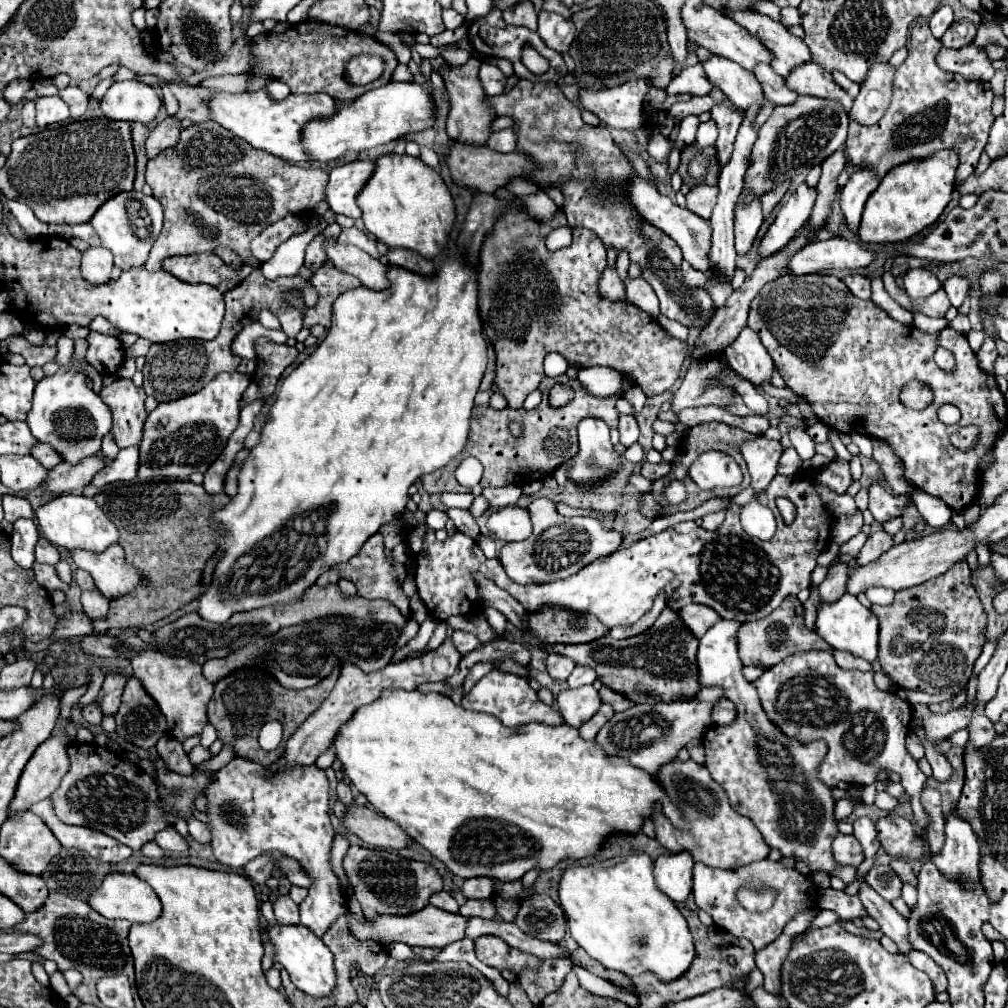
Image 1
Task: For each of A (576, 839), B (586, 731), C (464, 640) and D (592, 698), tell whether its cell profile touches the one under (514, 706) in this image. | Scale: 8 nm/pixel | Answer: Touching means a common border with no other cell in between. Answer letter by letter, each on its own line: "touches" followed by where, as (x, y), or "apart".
A: touches (505, 724)
B: apart
C: apart
D: touches (559, 713)

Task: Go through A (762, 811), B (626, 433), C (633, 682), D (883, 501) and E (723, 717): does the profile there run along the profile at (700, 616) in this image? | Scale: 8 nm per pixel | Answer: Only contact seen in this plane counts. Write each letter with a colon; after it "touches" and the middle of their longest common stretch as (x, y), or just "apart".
A: touches (710, 627)
B: apart
C: touches (687, 626)
D: apart
E: apart

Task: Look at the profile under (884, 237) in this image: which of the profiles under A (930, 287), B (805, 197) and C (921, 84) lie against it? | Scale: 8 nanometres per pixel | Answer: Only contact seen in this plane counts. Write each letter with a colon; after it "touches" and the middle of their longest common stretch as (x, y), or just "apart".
A: apart
B: apart
C: touches (928, 158)

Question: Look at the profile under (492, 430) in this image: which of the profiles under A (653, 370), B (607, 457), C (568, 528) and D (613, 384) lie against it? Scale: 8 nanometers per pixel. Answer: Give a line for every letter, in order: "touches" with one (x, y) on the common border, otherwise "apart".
A: touches (630, 378)
B: touches (579, 422)
C: apart
D: touches (598, 395)

